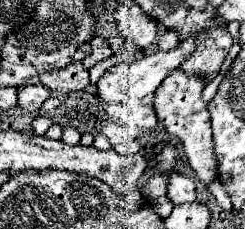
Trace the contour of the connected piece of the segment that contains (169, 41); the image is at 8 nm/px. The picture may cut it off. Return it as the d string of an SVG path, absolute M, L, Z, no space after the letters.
M173 31L163 33L161 39L157 41L157 49L159 49L159 51L171 51L171 49L175 49L177 45L179 45L179 39L177 39L177 35L175 35Z

